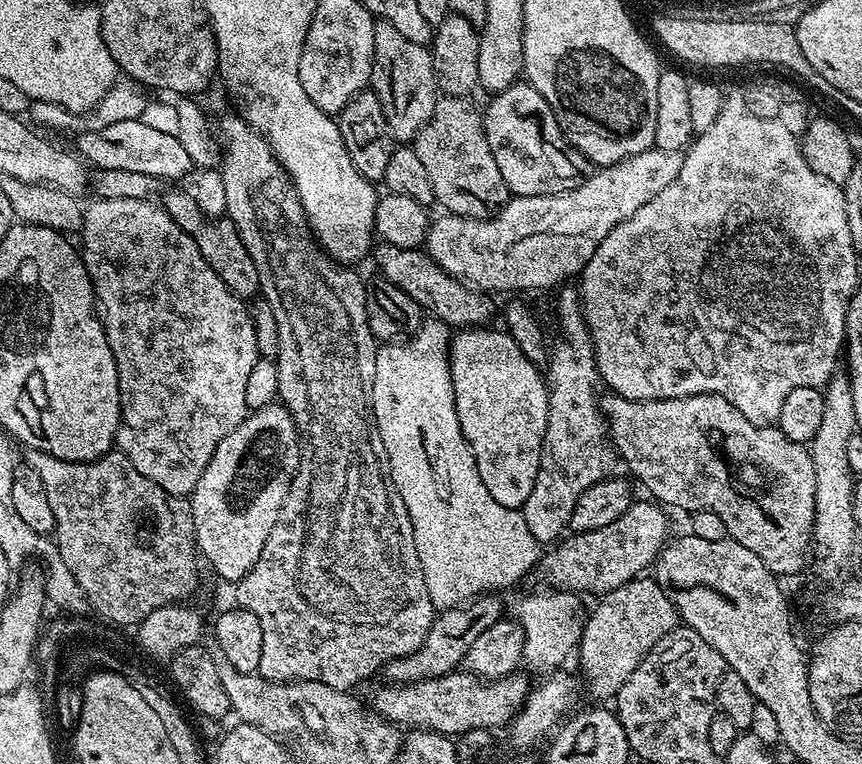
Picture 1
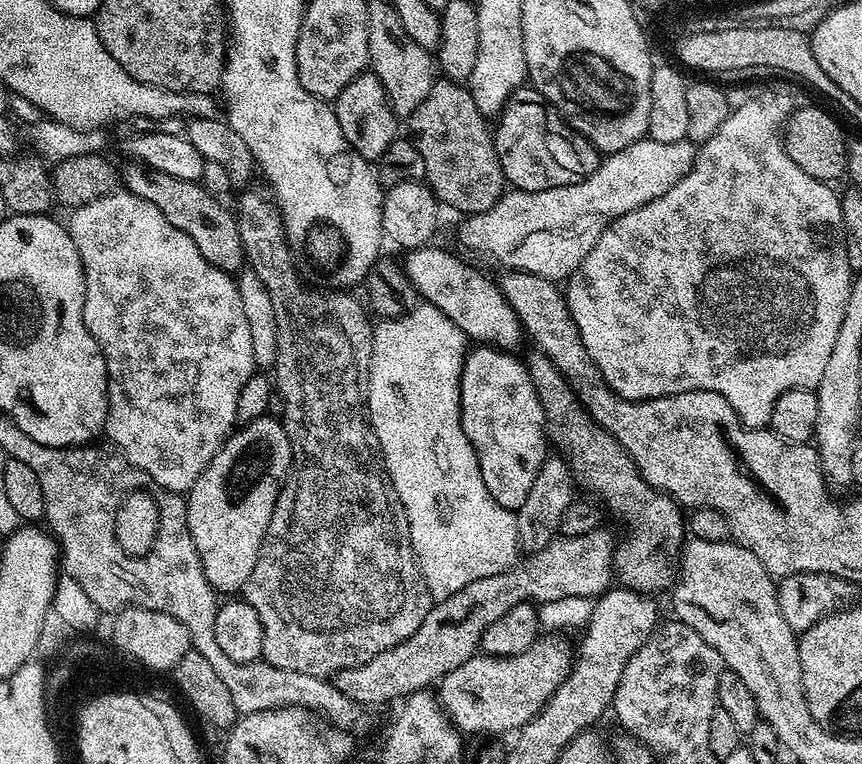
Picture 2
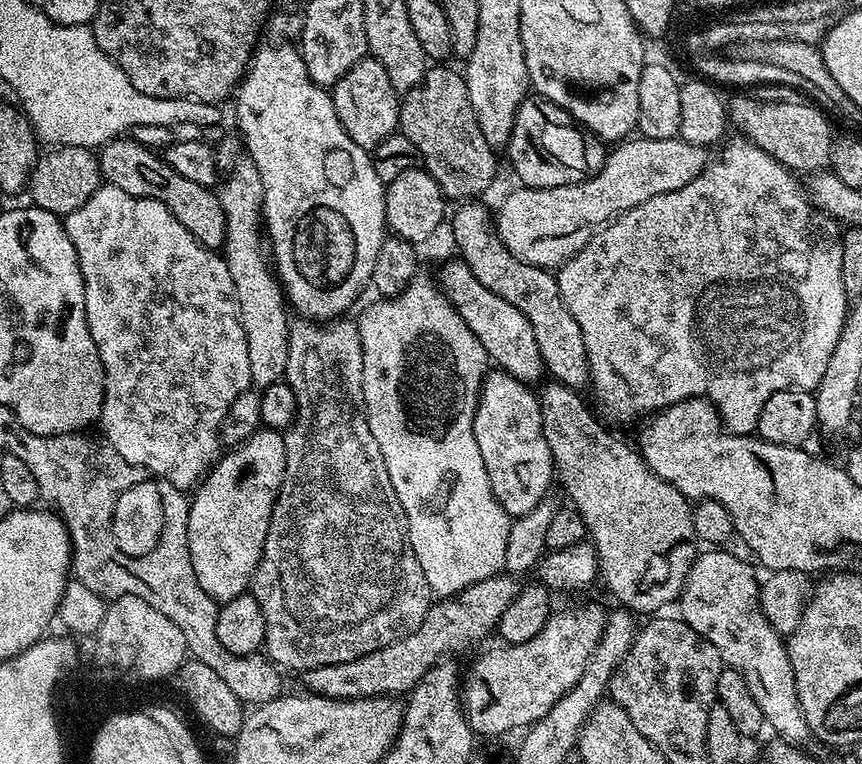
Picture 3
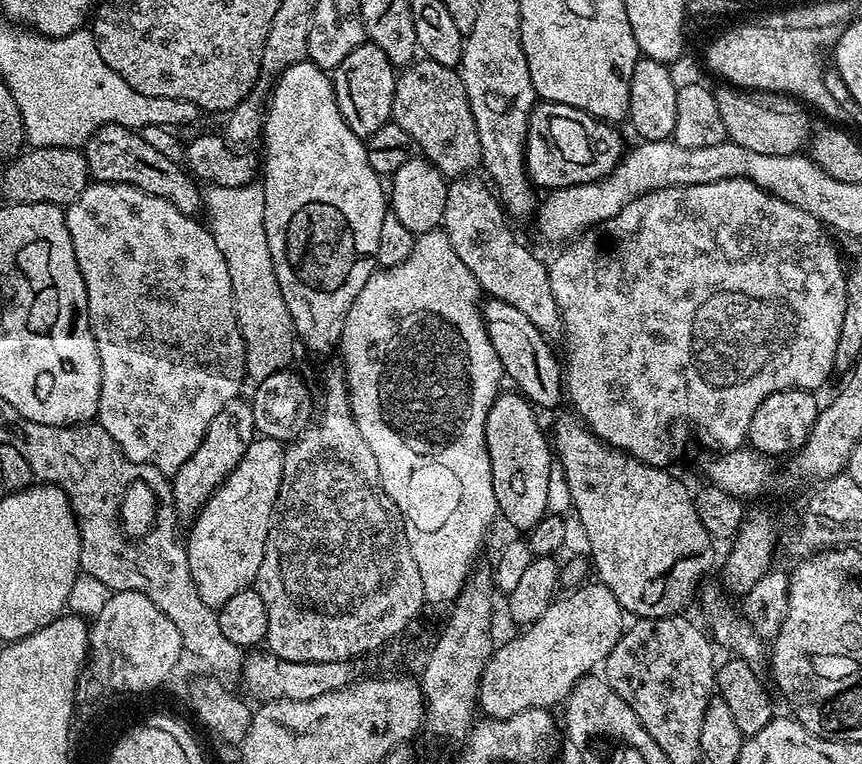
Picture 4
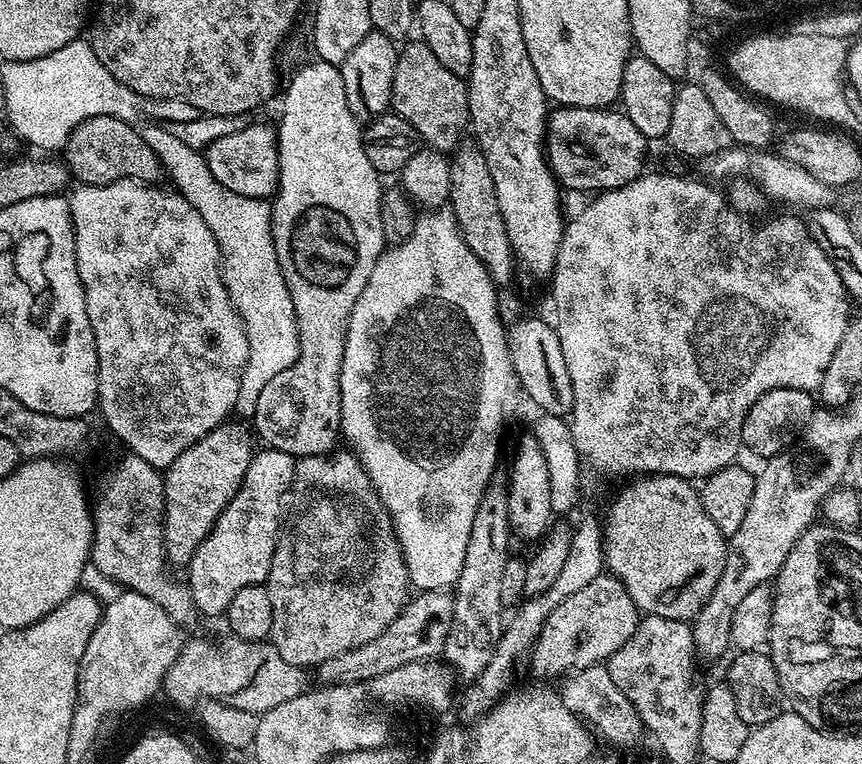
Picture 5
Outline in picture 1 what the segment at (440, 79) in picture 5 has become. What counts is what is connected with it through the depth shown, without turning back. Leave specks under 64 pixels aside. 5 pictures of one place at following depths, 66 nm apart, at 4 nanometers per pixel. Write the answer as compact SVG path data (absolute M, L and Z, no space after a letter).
M441 95L430 122L417 134L414 147L432 183L435 203L440 203L445 213L486 220L508 203L510 193L494 154L490 154L481 109L471 102L462 96Z

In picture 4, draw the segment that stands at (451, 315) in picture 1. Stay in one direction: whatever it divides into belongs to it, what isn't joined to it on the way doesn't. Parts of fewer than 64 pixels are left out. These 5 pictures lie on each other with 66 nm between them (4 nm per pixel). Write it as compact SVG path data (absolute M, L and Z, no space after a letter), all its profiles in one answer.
M489 299L482 311L494 354L498 354L505 377L516 383L515 391L537 409L554 407L560 396L562 400L565 395L566 384L562 379L561 361L560 364L556 361L556 356L552 353L553 345L548 337L540 333L538 326L534 326L534 322L530 322L530 318L522 314L522 310L514 310L514 306L501 300Z

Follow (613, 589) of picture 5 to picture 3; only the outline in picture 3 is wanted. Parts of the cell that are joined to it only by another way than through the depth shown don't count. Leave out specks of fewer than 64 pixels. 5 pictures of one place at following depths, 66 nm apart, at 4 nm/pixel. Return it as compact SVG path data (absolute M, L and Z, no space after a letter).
M584 604L581 608L568 608L565 612L553 611L546 626L530 638L530 642L521 644L504 644L484 652L472 664L462 680L462 699L464 711L468 713L468 725L473 733L484 736L500 736L503 732L512 732L515 728L527 729L537 720L543 718L582 677L590 656L603 636L609 613L596 604Z

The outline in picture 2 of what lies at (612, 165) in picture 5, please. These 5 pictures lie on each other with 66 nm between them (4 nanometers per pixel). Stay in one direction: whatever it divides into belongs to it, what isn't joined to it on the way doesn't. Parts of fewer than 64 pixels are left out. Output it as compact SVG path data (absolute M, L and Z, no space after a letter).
M531 86L517 88L504 103L494 124L494 139L505 181L522 192L550 190L582 182L598 170L602 159L598 149L583 134L573 130L556 107Z

